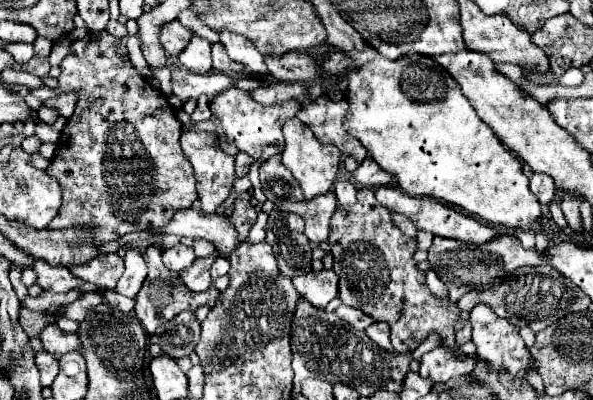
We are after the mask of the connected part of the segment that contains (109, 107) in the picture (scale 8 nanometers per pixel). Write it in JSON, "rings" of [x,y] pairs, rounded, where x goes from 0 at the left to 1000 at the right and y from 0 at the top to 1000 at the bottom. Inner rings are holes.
{"rings":[[[182,78],[148,83],[142,98],[121,103],[118,133],[101,158],[105,183],[98,193],[98,233],[125,228],[132,253],[125,288],[101,333],[94,393],[78,423],[98,448],[108,483],[101,528],[88,548],[84,573],[155,563],[169,608],[196,603],[223,578],[273,568],[297,528],[324,518],[327,498],[334,493],[324,413],[300,363],[307,308],[297,293],[297,273],[268,223],[260,223],[246,195],[231,185],[221,153],[199,133],[196,113],[199,93],[185,88]]]}

